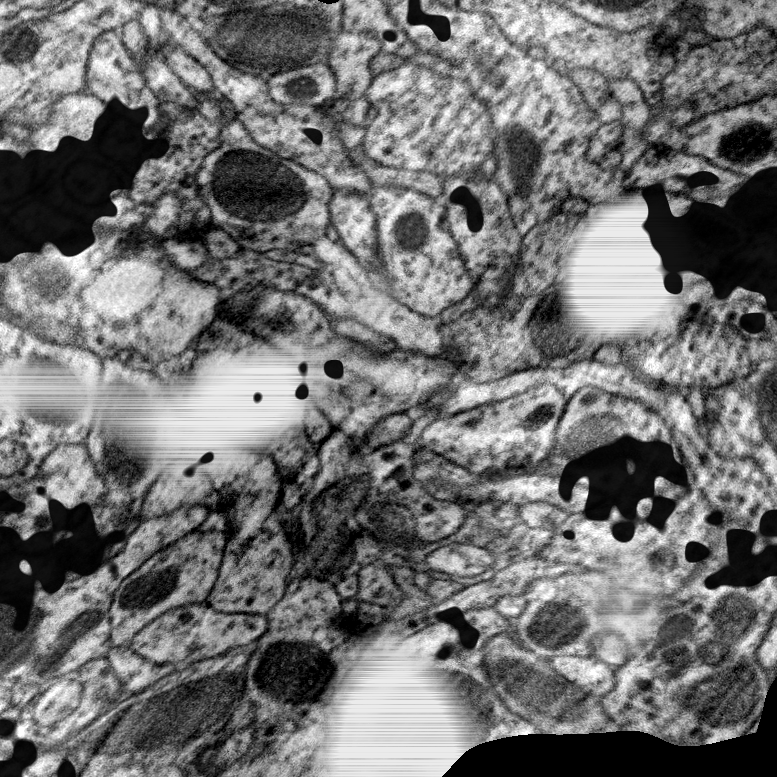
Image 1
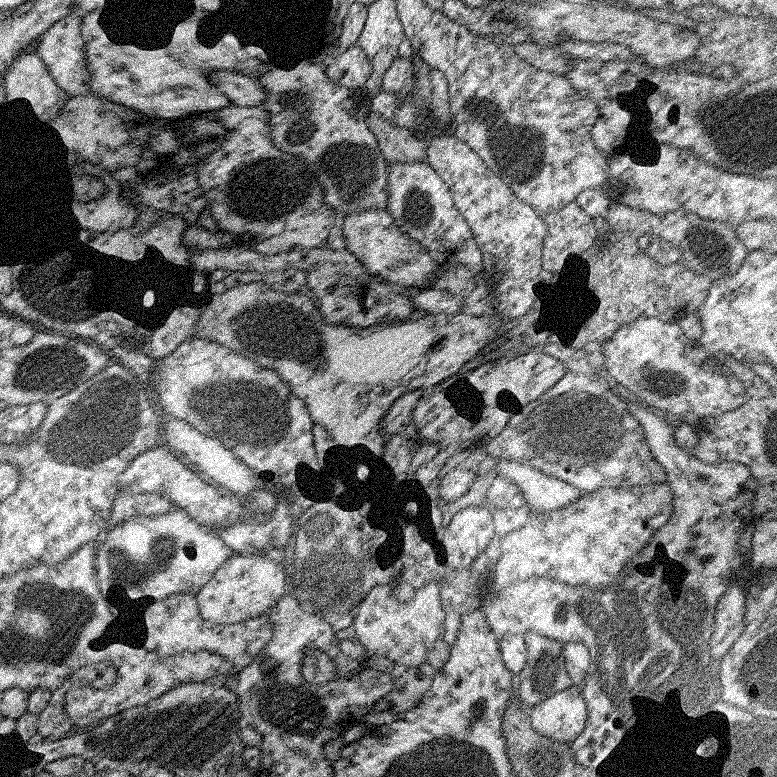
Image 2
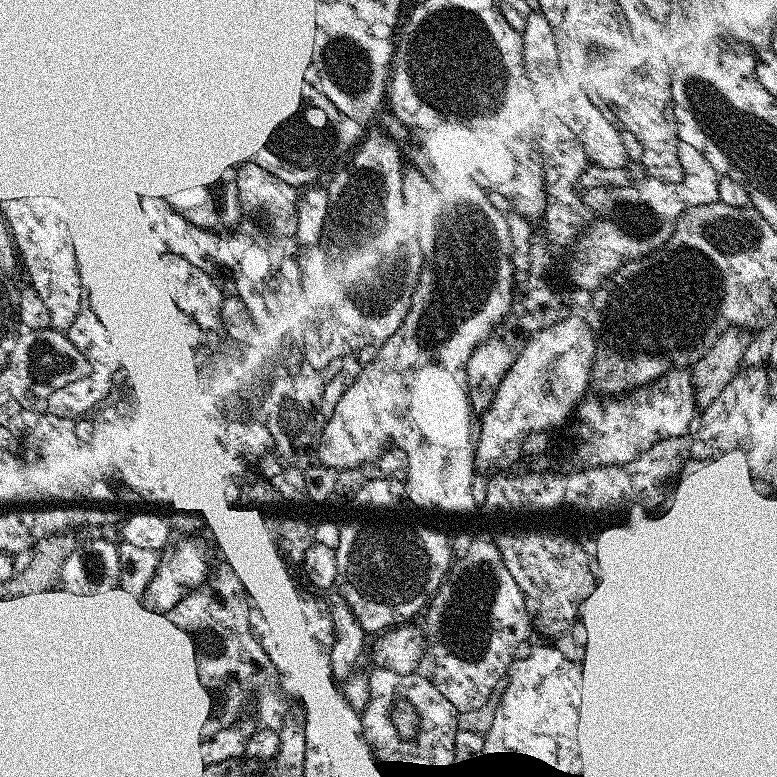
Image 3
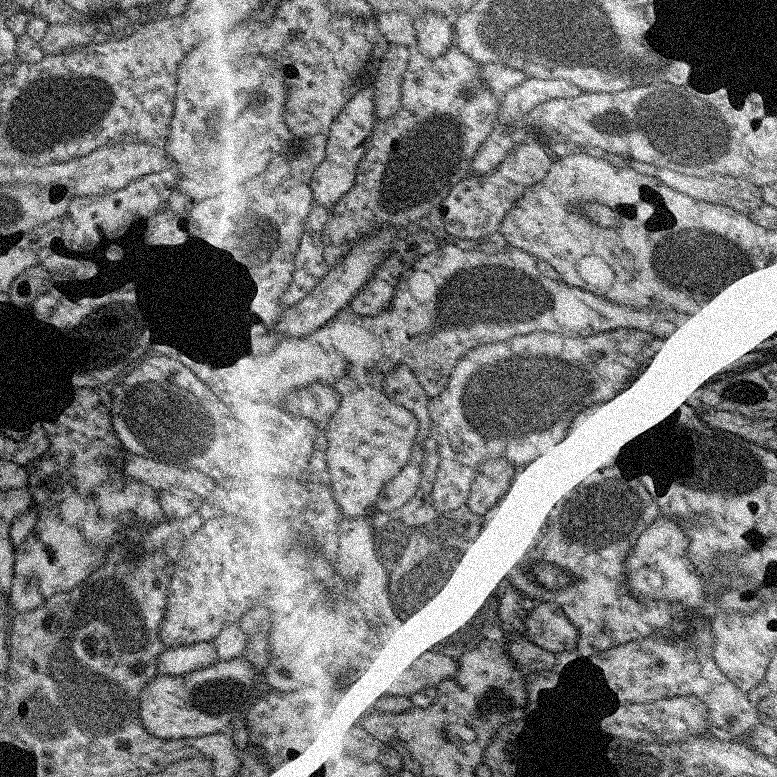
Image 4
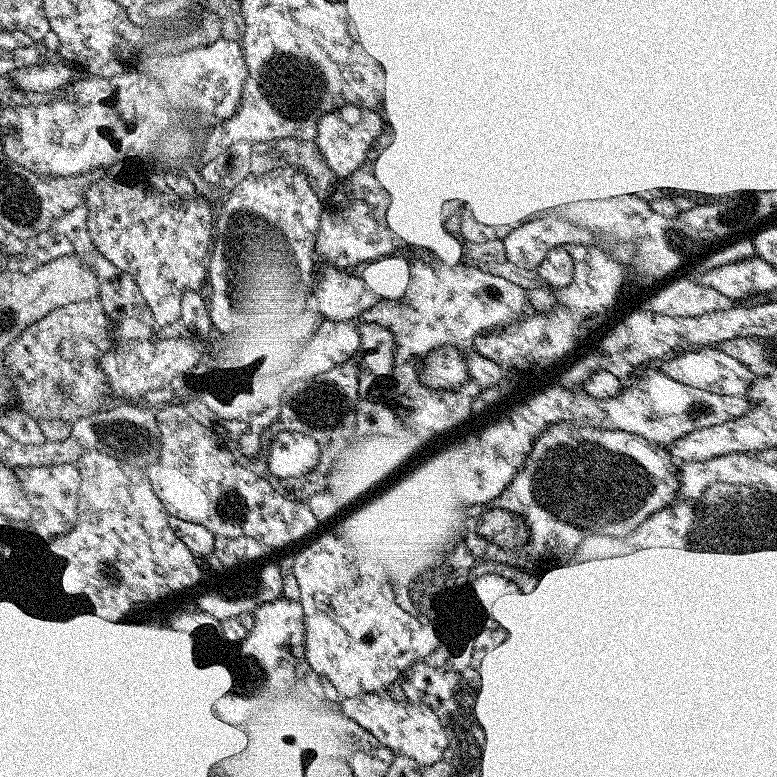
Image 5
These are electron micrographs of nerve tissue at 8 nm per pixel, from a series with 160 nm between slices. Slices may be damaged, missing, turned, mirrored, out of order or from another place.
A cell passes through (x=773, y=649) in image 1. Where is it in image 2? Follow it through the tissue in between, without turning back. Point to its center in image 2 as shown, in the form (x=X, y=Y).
(x=728, y=624)

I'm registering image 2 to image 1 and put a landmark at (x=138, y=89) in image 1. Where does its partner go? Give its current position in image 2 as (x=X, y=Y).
(x=114, y=81)

